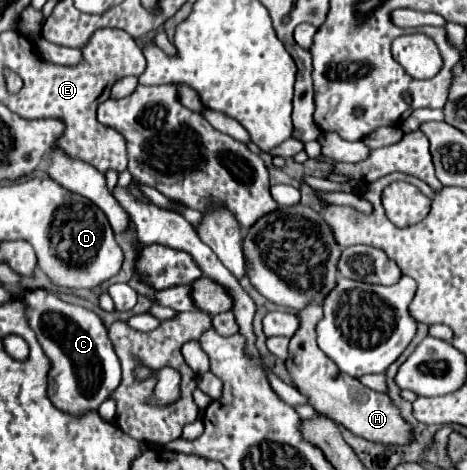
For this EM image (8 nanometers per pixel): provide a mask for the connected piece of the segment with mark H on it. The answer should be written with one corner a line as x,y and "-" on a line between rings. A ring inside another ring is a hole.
310,304
308,308
298,312
300,328
290,340
290,356
286,360
286,370
294,388
308,400
308,404
322,416
338,422
354,436
362,436
372,442
390,444
390,446
404,446
410,444
414,438
414,428
406,422
394,402
382,394
366,388
360,380
346,376
338,370
338,366
318,348
316,344
316,324
322,320
322,308

